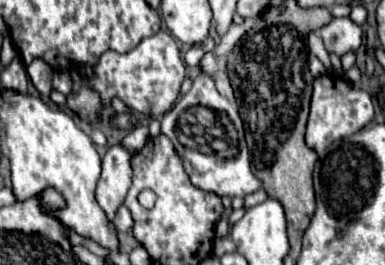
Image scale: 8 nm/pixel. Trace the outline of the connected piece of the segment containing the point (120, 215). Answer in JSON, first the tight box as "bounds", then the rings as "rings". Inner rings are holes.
{"bounds":[113,204,133,234],"rings":[[[123,204],[119,206],[119,210],[117,210],[113,222],[115,222],[115,226],[117,226],[117,230],[119,230],[121,234],[123,234],[123,232],[129,232],[129,230],[133,228],[133,218],[131,218],[127,206],[123,206]]]}

